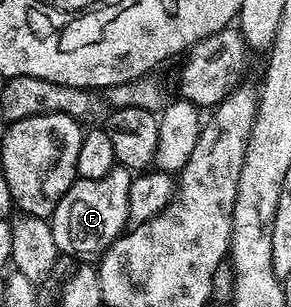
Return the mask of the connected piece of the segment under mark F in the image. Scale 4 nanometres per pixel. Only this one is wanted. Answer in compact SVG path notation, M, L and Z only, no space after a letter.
M117 165L106 177L81 179L77 177L58 201L56 212L50 217L54 245L58 245L61 256L79 259L81 263L99 260L111 243L124 234L129 226L128 202L133 172Z

